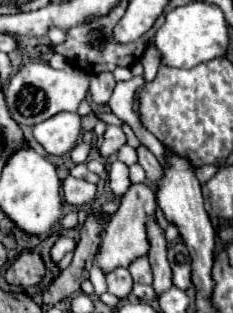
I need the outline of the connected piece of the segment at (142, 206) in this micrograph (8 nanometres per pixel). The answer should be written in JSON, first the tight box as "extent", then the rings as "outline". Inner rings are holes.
{"extent":[96,184,156,274],"outline":[[[132,184],[124,194],[118,212],[106,224],[106,234],[100,244],[96,264],[108,274],[118,266],[128,266],[138,256],[144,256],[150,248],[148,244],[148,220],[156,220],[156,196],[148,184]]]}

